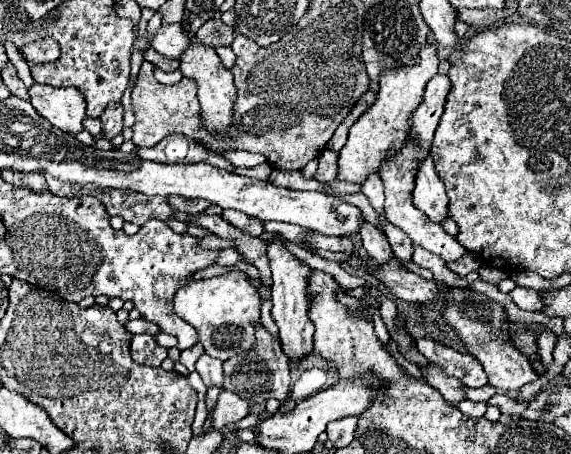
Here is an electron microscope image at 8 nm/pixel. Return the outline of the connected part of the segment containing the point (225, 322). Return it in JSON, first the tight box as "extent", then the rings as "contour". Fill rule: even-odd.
{"extent":[174,270,260,360],"contour":[[[230,270],[222,276],[196,280],[180,288],[174,296],[174,312],[196,328],[198,342],[212,358],[228,360],[256,344],[256,328],[252,322],[260,322],[260,296],[252,278],[242,270]]]}

